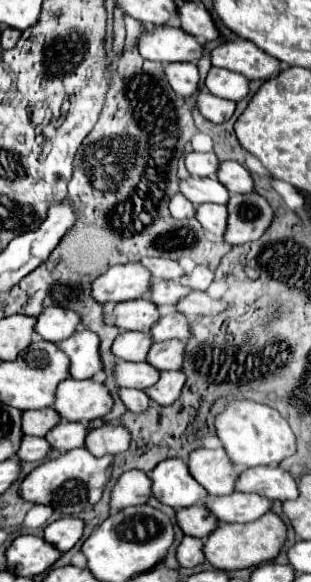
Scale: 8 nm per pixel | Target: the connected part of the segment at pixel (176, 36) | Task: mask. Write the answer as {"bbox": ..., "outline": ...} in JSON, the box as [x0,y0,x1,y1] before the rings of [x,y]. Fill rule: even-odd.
{"bbox":[139,26,203,62],"outline":[[[151,26],[139,38],[139,54],[147,60],[169,62],[197,62],[203,46],[181,28]]]}

